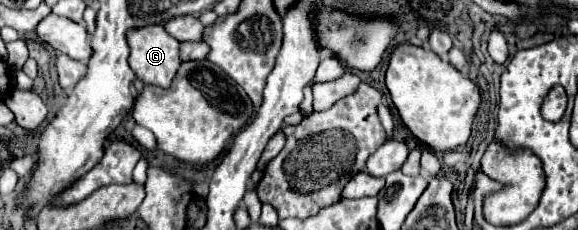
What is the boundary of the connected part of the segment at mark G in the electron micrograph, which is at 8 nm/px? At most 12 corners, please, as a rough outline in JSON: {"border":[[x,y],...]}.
{"border":[[163,25],[129,31],[129,65],[145,85],[167,89],[181,65]]}

